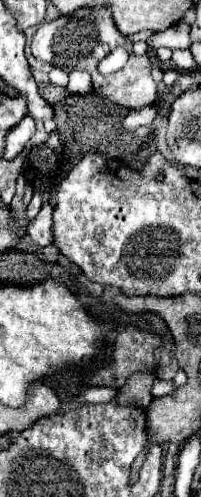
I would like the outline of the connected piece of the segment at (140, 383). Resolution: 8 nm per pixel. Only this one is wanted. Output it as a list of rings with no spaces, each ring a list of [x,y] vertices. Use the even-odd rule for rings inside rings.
[[[135,373],[135,377],[131,377],[131,381],[127,381],[127,385],[123,389],[119,389],[117,395],[117,403],[119,405],[135,405],[139,409],[147,409],[147,405],[151,403],[151,385],[153,385],[155,377],[151,377],[149,373]]]

